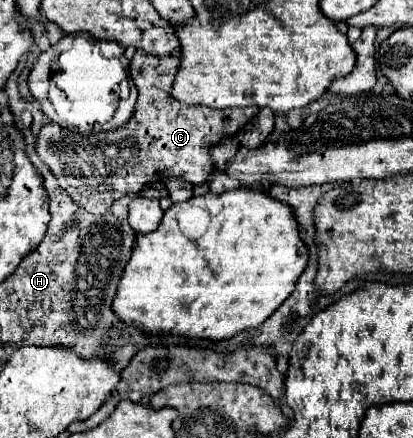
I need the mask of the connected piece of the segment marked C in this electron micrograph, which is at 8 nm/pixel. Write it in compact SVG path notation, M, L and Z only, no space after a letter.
M135 53L129 65L129 73L139 89L139 99L135 103L133 119L119 127L117 131L101 133L101 135L89 135L89 137L79 137L63 131L57 123L47 123L41 127L35 149L39 153L39 159L53 171L53 175L59 181L59 187L71 195L73 203L83 207L89 213L103 215L113 201L127 193L139 193L147 183L161 181L167 177L181 177L193 185L205 183L209 175L213 173L213 161L209 155L209 149L217 145L221 139L235 135L245 123L251 121L259 113L259 107L237 107L237 109L211 109L207 105L185 105L175 101L169 95L173 77L177 73L179 61L175 55L165 55L165 57L155 57L155 55L145 55L145 53Z

